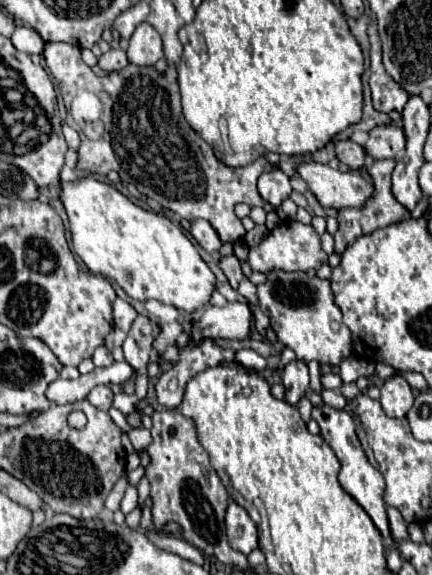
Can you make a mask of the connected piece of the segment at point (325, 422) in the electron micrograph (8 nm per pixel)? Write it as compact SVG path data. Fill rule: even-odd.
M328 404L322 406L314 406L312 408L312 418L318 422L318 426L322 426L322 438L328 442L328 446L336 452L342 470L340 470L340 486L368 512L368 516L372 518L372 522L376 524L376 528L382 532L382 536L390 536L388 532L388 518L384 516L386 512L386 504L384 504L384 478L380 476L380 472L368 462L360 440L356 436L356 426L352 416L346 410L336 410Z

